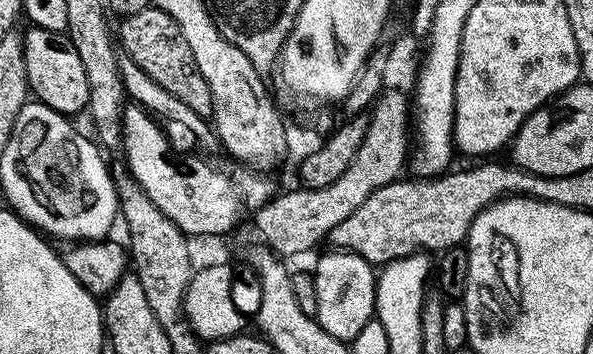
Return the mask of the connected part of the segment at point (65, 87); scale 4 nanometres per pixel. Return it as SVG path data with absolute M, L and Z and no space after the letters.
M35 26L27 30L29 32L23 33L24 61L31 95L50 110L69 118L75 117L75 112L83 113L88 107L88 83L78 50L74 50L64 32L51 32Z

